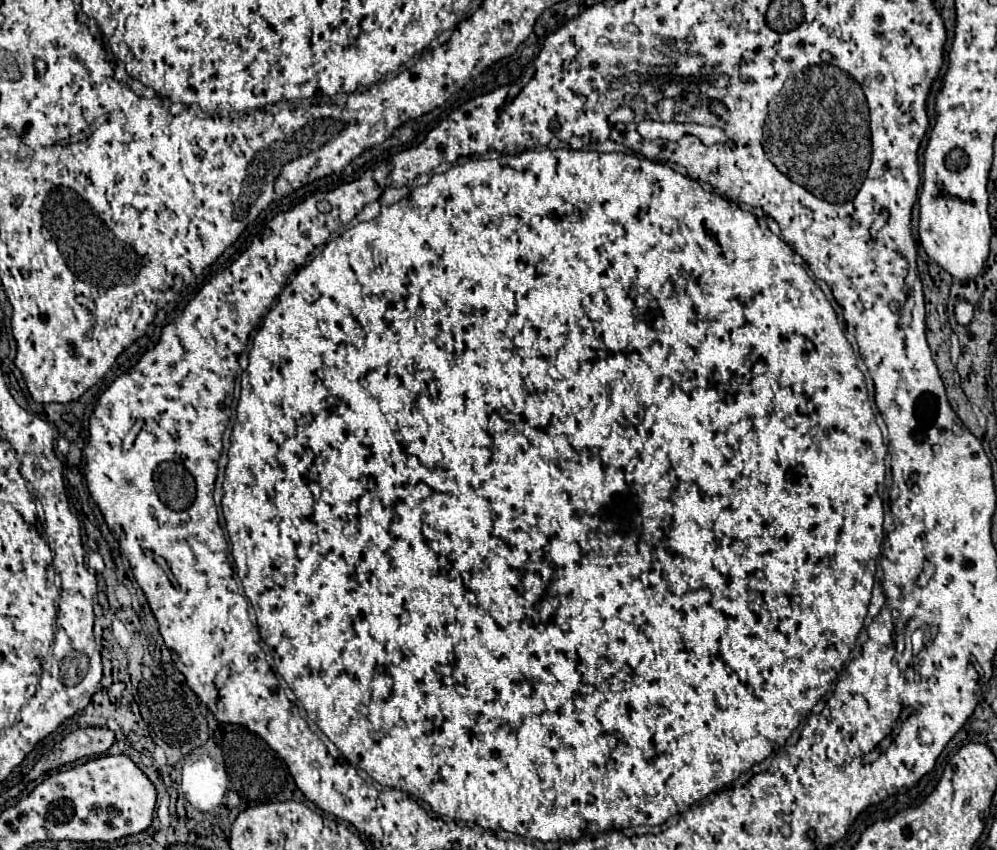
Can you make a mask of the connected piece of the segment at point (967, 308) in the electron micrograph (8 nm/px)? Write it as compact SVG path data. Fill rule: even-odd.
M959 300L959 302L955 304L955 320L957 320L961 326L965 326L965 328L971 324L973 312L975 312L975 308L973 308L973 304L967 302L967 300Z

